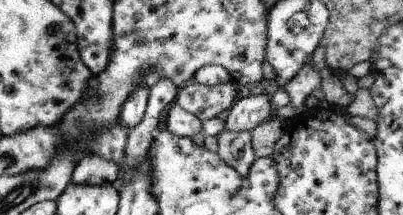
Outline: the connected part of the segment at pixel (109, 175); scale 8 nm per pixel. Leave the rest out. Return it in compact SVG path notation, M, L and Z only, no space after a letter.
M98 156L82 157L71 174L72 185L113 185L121 168L114 162Z

